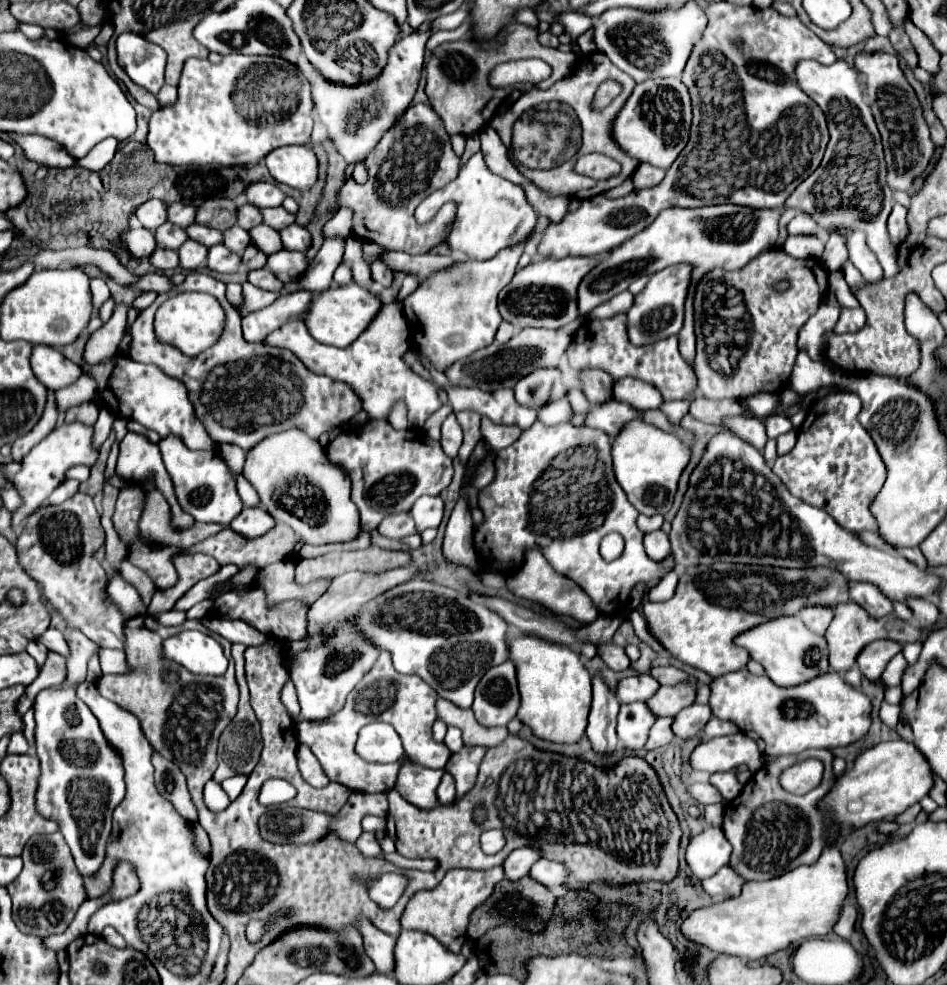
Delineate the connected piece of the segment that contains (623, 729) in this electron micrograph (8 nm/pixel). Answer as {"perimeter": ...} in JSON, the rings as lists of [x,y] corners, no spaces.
{"perimeter":[[[646,702],[622,704],[618,714],[618,738],[626,750],[638,750],[646,744],[650,726],[656,722],[654,712]]]}

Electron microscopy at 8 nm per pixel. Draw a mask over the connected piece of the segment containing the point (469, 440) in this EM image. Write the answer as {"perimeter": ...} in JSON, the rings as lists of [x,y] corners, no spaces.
{"perimeter":[[[460,412],[460,414],[458,414],[458,422],[460,422],[462,430],[464,430],[464,444],[462,444],[460,452],[458,452],[462,464],[468,462],[474,446],[476,446],[478,440],[482,438],[482,434],[480,434],[480,418],[482,418],[482,416],[478,416],[476,412]]]}

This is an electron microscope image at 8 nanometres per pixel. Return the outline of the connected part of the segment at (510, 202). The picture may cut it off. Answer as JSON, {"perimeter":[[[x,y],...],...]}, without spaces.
{"perimeter":[[[476,152],[460,170],[458,178],[450,182],[446,188],[430,194],[416,212],[438,212],[440,206],[448,200],[458,202],[458,214],[452,232],[448,234],[450,250],[466,252],[468,258],[474,260],[490,260],[498,250],[506,246],[516,246],[532,236],[538,224],[538,216],[534,208],[530,208],[526,194],[514,182],[496,176],[488,170],[482,152]]]}

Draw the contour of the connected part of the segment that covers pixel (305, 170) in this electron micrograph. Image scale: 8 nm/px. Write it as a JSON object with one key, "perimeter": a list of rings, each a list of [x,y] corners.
{"perimeter":[[[284,146],[264,158],[276,182],[308,190],[318,180],[318,160],[310,146]]]}

